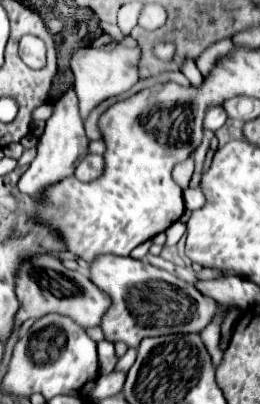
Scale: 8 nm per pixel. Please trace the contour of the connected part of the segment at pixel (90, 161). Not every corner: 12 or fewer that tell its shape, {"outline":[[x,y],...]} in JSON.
{"outline":[[90,154],[80,168],[76,178],[92,182],[104,172],[104,158]]}

